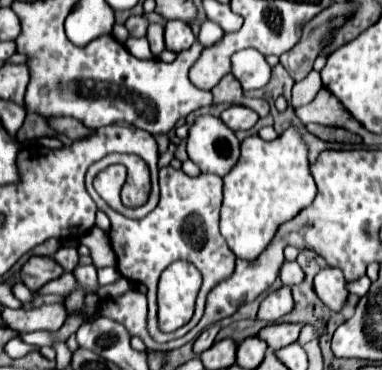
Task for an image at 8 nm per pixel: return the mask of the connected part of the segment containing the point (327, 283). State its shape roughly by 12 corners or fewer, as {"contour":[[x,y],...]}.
{"contour":[[322,269],[316,295],[332,311],[342,311],[348,291],[340,269]]}

